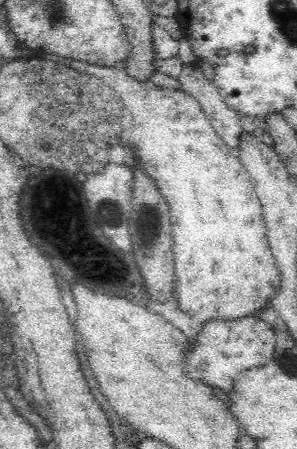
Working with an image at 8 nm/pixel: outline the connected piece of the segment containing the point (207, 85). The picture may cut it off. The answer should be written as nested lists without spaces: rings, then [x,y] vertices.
[[[195,64],[185,65],[177,80],[180,89],[200,103],[216,134],[238,155],[239,137],[243,132],[239,115],[228,108],[214,80],[206,79],[203,71]]]

